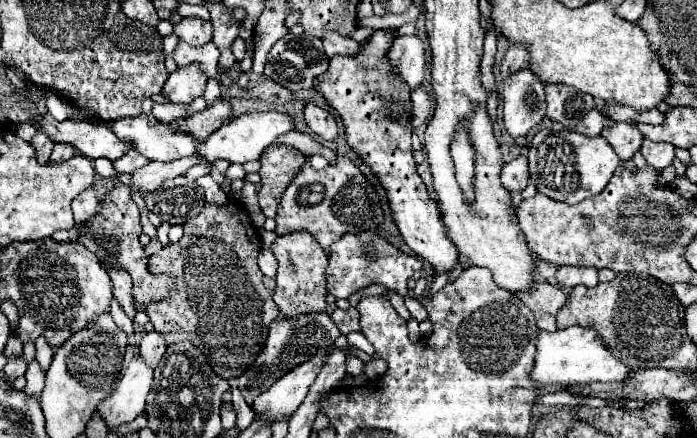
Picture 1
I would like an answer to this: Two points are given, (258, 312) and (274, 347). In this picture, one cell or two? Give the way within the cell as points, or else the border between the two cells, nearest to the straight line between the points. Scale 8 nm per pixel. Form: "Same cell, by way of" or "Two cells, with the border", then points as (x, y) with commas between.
Two cells, with the border (244, 373), (250, 370), (250, 367), (253, 367), (257, 356), (263, 351), (269, 335), (269, 326), (282, 317)

